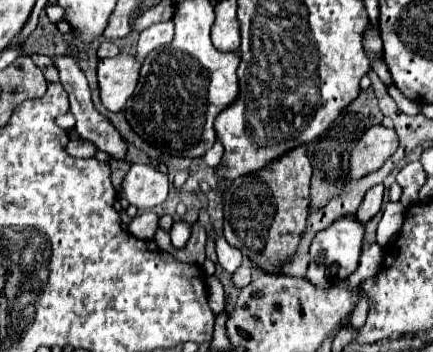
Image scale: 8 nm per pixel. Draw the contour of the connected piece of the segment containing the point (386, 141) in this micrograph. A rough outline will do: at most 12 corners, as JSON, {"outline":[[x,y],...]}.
{"outline":[[369,128],[351,154],[351,178],[379,170],[397,150],[397,134]]}

